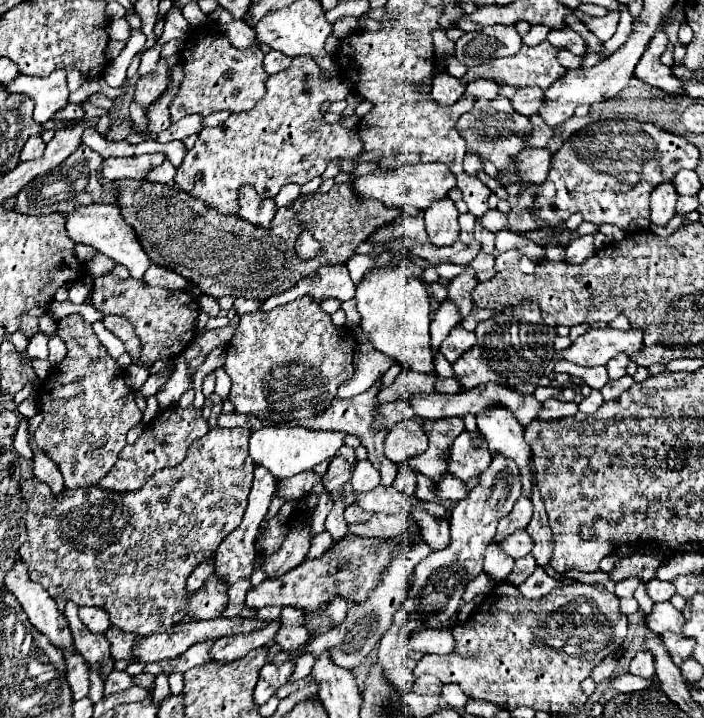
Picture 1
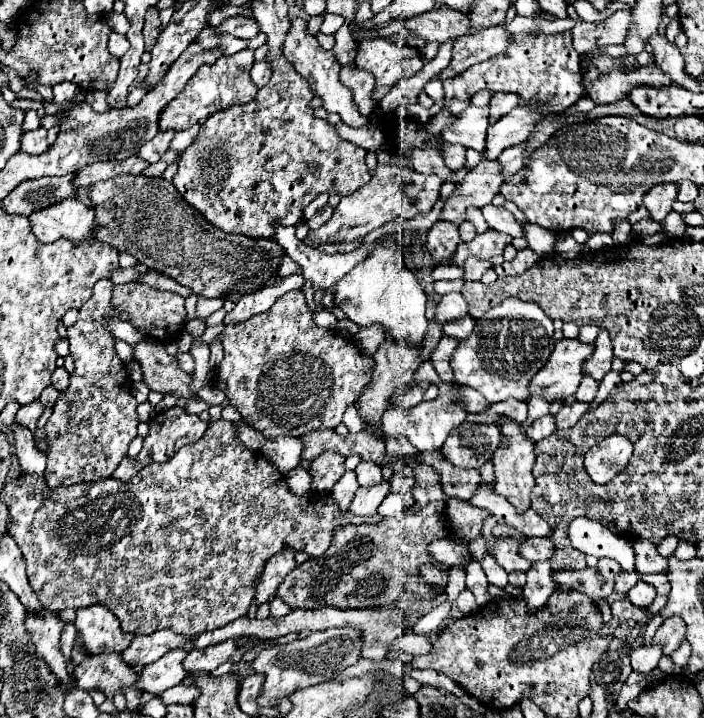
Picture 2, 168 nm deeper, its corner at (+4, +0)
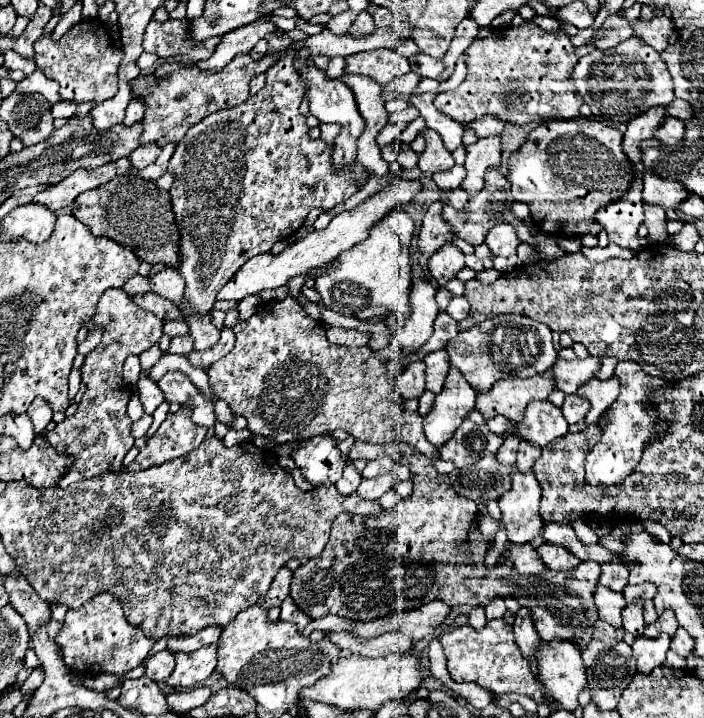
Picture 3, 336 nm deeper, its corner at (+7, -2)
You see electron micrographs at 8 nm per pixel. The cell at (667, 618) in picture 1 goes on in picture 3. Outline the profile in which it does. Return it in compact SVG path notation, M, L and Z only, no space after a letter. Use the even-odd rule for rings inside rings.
M599 585L595 589L595 605L599 609L599 619L603 619L605 623L613 625L613 627L623 627L623 609L627 605L625 597L621 593L615 593L603 585Z

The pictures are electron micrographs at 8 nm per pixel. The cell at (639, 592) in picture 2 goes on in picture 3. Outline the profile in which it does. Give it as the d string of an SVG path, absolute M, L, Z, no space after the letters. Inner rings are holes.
M633 601L631 605L625 607L625 611L623 611L623 629L629 631L635 637L643 635L643 631L645 631L643 601Z

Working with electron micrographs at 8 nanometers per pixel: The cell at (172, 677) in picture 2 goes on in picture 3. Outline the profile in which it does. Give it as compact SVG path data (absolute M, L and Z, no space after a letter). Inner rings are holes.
M159 651L145 663L145 675L153 679L155 683L165 683L171 677L171 671L175 667L175 659L171 651Z

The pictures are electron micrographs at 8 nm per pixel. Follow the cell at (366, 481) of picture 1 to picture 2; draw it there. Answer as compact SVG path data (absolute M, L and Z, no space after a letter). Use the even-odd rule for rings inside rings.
M362 461L356 467L356 473L358 473L360 485L376 485L382 481L382 469L380 469L380 465L376 465L372 461Z

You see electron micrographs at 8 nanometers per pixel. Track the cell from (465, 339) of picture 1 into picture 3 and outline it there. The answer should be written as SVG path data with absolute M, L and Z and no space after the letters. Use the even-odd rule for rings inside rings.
M439 349L439 351L427 353L423 361L427 365L427 389L433 393L439 393L449 373L449 355L445 349Z

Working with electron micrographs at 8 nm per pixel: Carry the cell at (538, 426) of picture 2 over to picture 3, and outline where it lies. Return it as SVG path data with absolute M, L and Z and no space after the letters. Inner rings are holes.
M521 439L519 451L517 451L517 469L519 469L519 471L529 471L529 469L533 467L535 459L539 457L539 451L541 451L539 447L535 447L535 445L531 445L529 441Z

